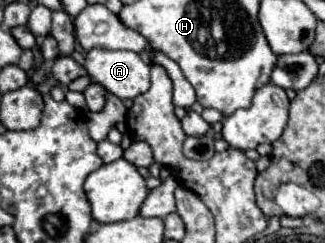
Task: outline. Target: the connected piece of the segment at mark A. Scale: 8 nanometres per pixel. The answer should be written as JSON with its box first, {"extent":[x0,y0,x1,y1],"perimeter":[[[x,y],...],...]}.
{"extent":[84,48,150,98],"perimeter":[[[94,48],[84,62],[88,74],[118,98],[136,98],[150,86],[150,66],[130,50]]]}

